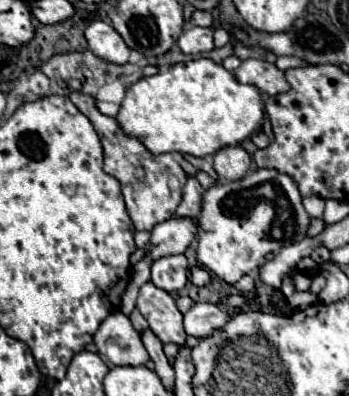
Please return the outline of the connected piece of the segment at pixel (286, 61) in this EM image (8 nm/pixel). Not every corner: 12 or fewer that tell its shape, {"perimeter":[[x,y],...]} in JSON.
{"perimeter":[[279,56],[281,70],[309,66],[309,62],[295,56]]}

